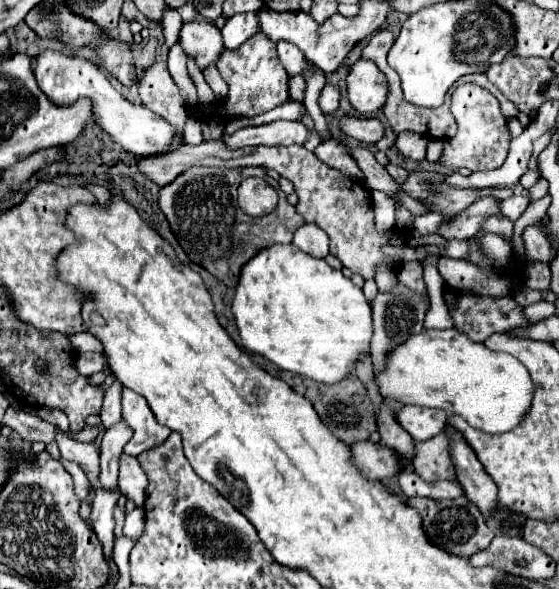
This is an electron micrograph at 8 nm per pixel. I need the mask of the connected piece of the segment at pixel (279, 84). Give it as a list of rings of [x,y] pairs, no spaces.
[[[255,33],[247,43],[243,43],[239,49],[235,51],[223,51],[217,69],[221,73],[221,77],[227,81],[229,85],[229,97],[221,103],[217,103],[211,109],[201,109],[201,113],[207,115],[221,115],[221,111],[229,113],[231,117],[255,117],[261,113],[267,113],[279,105],[283,105],[285,101],[289,101],[289,75],[285,71],[285,67],[279,63],[277,59],[277,49],[275,43],[271,43],[271,39],[263,39],[263,35]]]

